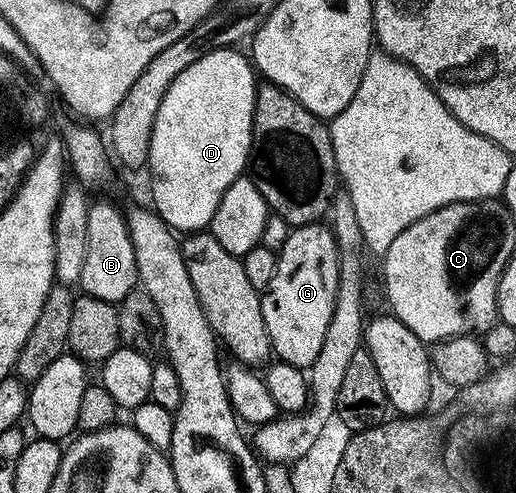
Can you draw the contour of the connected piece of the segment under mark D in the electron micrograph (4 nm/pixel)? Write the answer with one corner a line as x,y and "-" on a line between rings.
215,48
197,58
164,92
164,101
156,107
152,114
154,127
152,128
152,144
150,145
150,183
152,184
152,200
154,201
153,209
165,220
170,229
175,232
197,232
205,231
210,225
212,216
216,212
216,204
220,204
220,196
232,184
232,180
243,177
245,168
247,169
250,162
250,144
254,140
254,95
256,93
256,70
252,65
251,59
245,53
237,54
234,48

